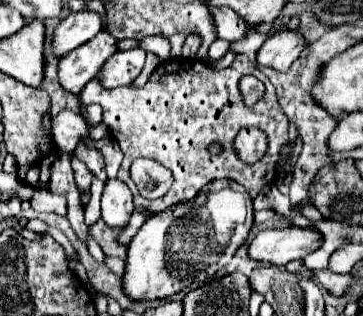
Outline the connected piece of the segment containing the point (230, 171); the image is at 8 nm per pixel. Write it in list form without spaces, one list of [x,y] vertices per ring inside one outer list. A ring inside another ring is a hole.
[[[236,54],[236,60],[224,70],[214,70],[198,60],[170,58],[166,62],[160,62],[160,66],[150,74],[148,82],[142,88],[130,84],[106,90],[102,88],[102,82],[98,82],[98,78],[92,78],[78,98],[84,106],[102,106],[102,122],[110,128],[112,136],[118,140],[124,152],[124,162],[120,166],[118,178],[130,186],[134,204],[150,208],[154,214],[166,210],[168,206],[194,198],[202,186],[216,178],[230,178],[242,184],[246,192],[256,198],[262,186],[274,182],[278,176],[278,150],[288,140],[288,118],[278,106],[272,82],[244,54]],[[246,74],[254,74],[266,84],[264,98],[252,108],[244,106],[238,92],[238,80]],[[244,126],[256,126],[268,136],[268,150],[256,164],[242,162],[234,150],[234,138]],[[208,142],[220,142],[224,152],[220,156],[210,156],[206,152]],[[136,158],[152,158],[172,172],[174,184],[166,196],[158,200],[146,200],[140,196],[136,184],[130,178],[130,166]]]

